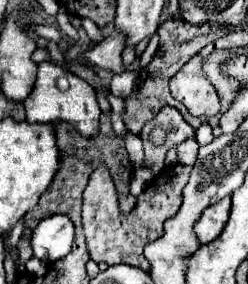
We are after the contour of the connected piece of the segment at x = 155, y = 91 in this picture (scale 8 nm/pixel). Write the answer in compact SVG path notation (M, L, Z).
M170 18L166 22L160 24L160 30L158 30L158 36L160 36L160 46L152 58L152 62L142 70L140 78L134 82L134 90L128 98L124 98L126 106L124 106L124 124L126 128L132 132L132 134L138 134L144 126L144 122L148 122L148 118L154 118L156 112L162 108L162 106L172 106L176 108L187 122L190 122L194 128L198 128L202 124L202 118L192 116L187 108L170 94L170 88L168 88L168 80L170 76L174 76L196 52L200 52L206 44L214 42L216 38L220 38L220 32L232 32L232 30L224 30L224 26L188 26L188 22L180 20L180 18Z

